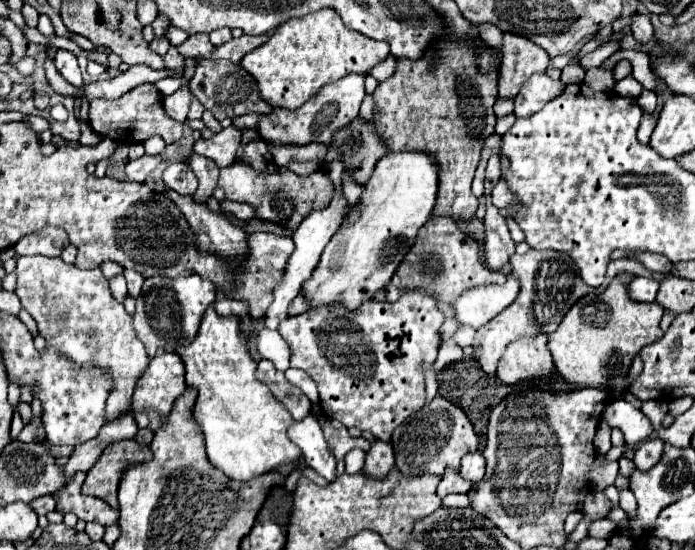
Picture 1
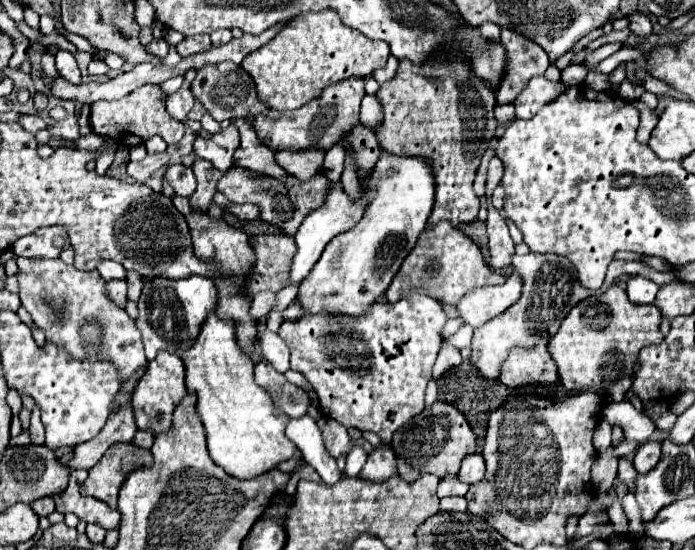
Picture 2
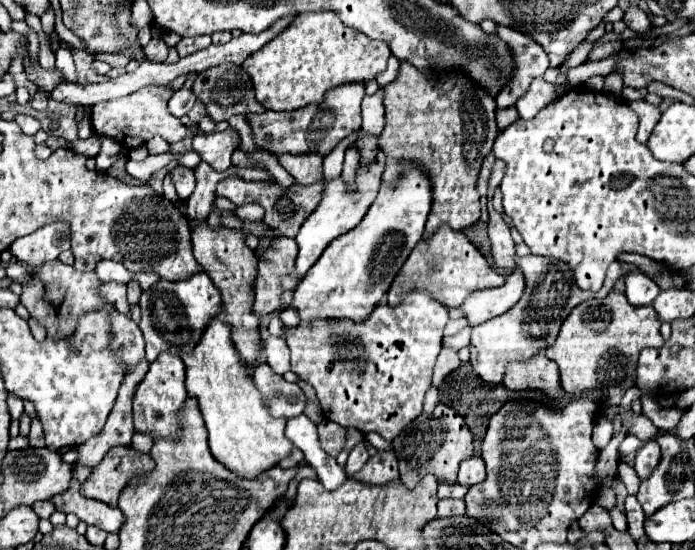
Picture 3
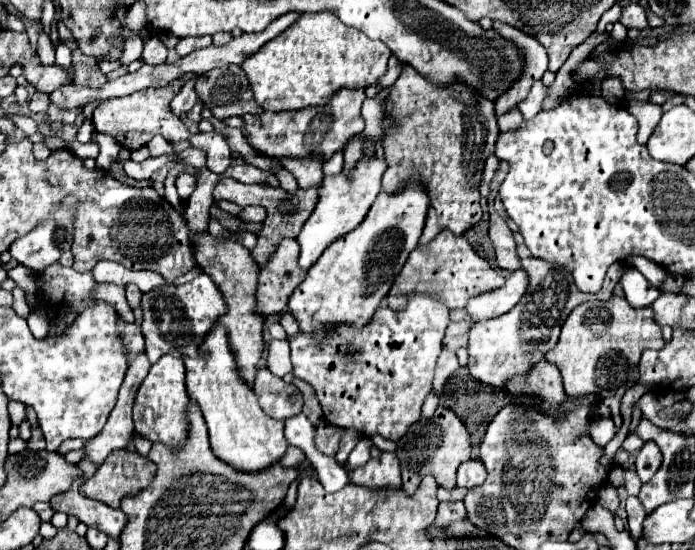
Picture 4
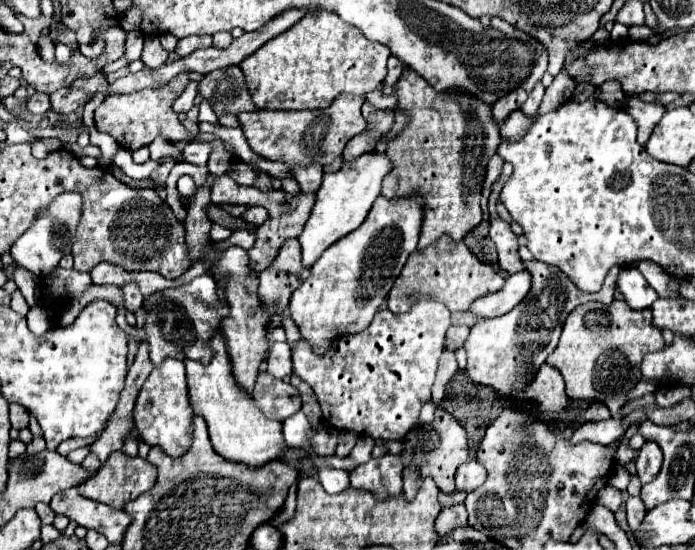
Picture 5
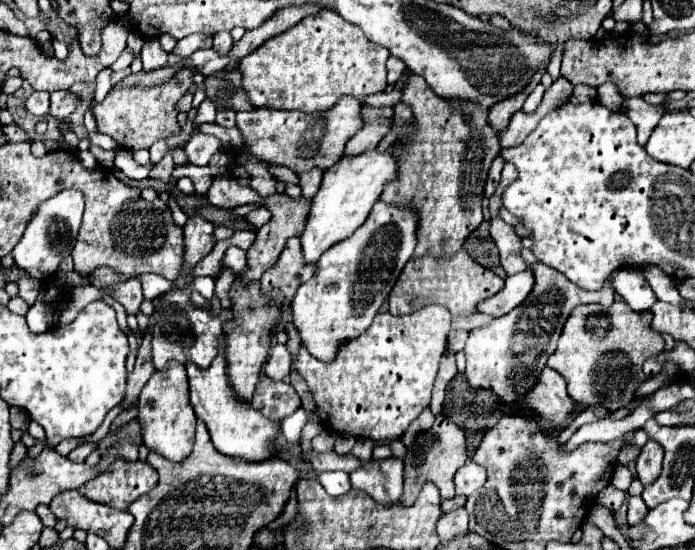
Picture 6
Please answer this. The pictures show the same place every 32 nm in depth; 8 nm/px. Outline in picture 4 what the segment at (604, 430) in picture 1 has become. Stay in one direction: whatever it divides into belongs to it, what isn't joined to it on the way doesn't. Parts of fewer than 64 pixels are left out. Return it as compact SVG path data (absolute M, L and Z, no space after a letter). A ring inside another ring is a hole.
M612 418L592 420L590 426L588 426L588 436L590 436L598 446L606 446L616 434L618 434L618 428L616 428L616 424L614 424Z

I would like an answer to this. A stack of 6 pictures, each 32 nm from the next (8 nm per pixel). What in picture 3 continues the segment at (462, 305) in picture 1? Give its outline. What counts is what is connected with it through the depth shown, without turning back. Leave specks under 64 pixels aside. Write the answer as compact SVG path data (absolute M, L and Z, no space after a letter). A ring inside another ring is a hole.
M514 270L508 276L504 286L472 294L462 306L462 310L466 314L466 320L472 326L476 326L480 322L486 322L494 316L500 316L500 314L508 312L520 300L520 296L524 292L524 286L526 286L524 274L520 270Z

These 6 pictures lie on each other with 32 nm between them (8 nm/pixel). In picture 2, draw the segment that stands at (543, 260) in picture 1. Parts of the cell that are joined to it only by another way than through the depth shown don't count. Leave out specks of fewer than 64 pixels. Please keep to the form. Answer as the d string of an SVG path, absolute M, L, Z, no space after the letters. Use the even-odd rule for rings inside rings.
M526 254L526 256L514 256L512 258L514 270L518 274L522 274L524 280L524 290L520 300L510 306L510 310L506 310L504 314L488 320L486 324L478 326L474 330L472 336L472 356L470 362L476 366L478 374L484 376L486 380L498 380L500 378L500 368L502 362L508 358L508 352L516 346L524 346L524 334L532 332L532 334L540 334L540 336L548 336L552 338L562 320L566 318L566 314L582 300L586 300L588 296L600 296L604 294L622 274L642 274L646 278L653 280L658 285L664 286L672 281L679 280L673 271L658 272L652 268L644 268L640 262L624 262L624 260L614 260L608 266L608 274L604 280L604 286L600 290L586 290L584 286L578 286L578 280L574 278L574 268L570 266L570 262L566 262L564 258L558 258L556 254Z

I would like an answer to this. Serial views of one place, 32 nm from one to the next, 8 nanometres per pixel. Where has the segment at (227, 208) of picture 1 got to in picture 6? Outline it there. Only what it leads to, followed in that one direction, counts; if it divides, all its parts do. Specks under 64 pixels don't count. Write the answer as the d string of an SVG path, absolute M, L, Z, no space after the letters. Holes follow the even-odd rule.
M258 208L258 210L254 210L254 212L250 212L250 214L246 216L246 220L248 220L254 228L262 228L270 218L272 218L272 214L270 214L266 208Z

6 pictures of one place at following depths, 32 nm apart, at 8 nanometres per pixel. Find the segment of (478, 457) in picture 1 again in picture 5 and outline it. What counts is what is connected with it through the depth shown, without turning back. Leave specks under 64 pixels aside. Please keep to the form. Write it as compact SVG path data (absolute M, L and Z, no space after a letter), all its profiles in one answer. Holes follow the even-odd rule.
M468 460L456 472L456 490L468 494L468 492L480 488L484 484L484 480L486 480L486 468L474 460Z

